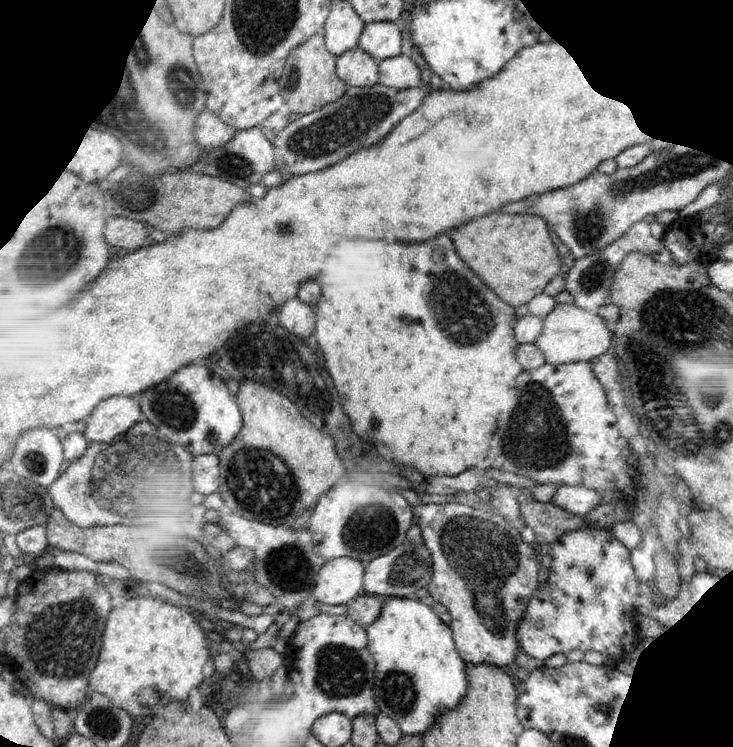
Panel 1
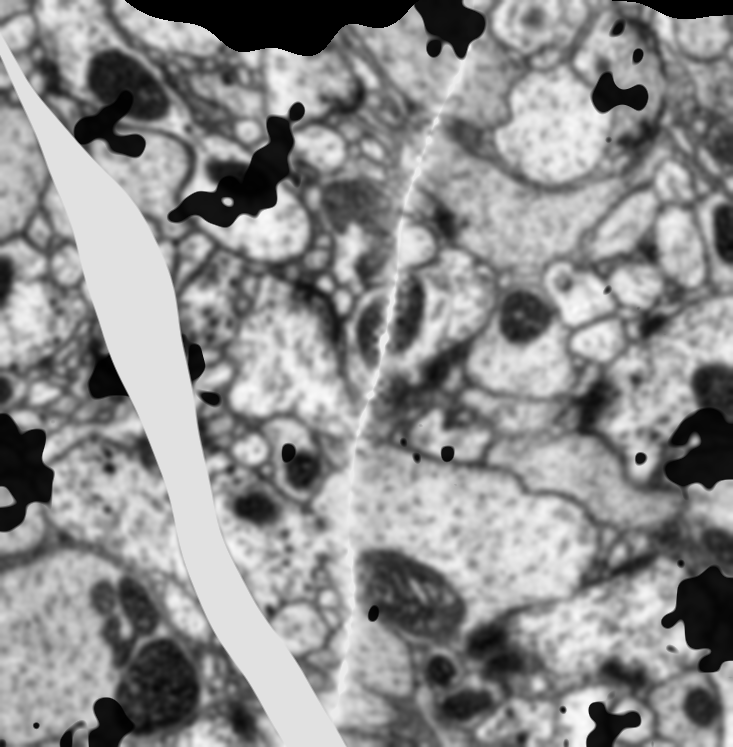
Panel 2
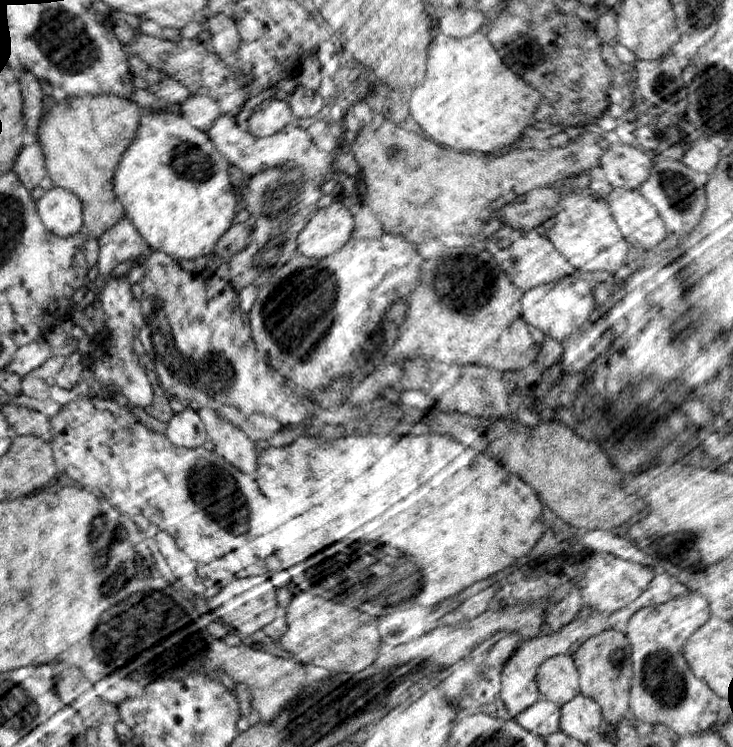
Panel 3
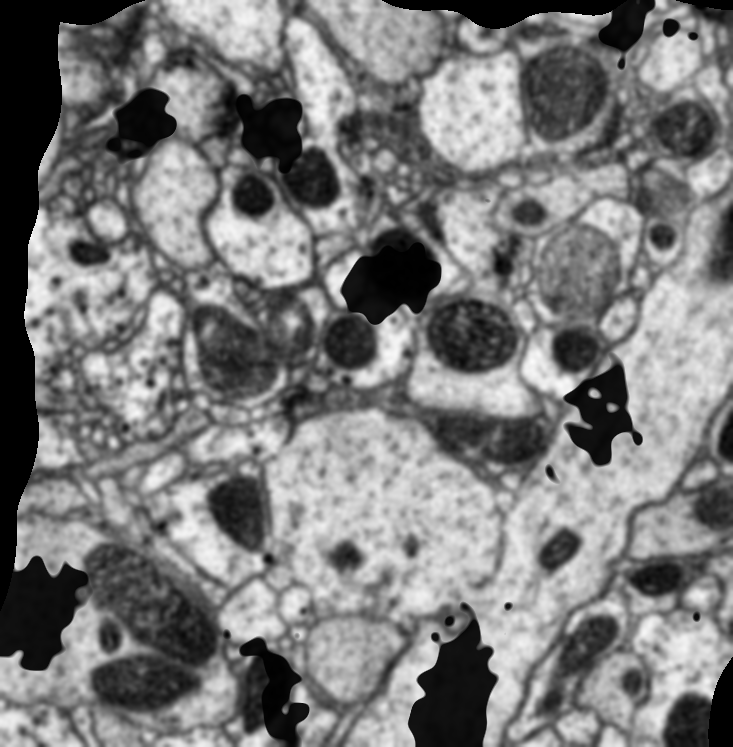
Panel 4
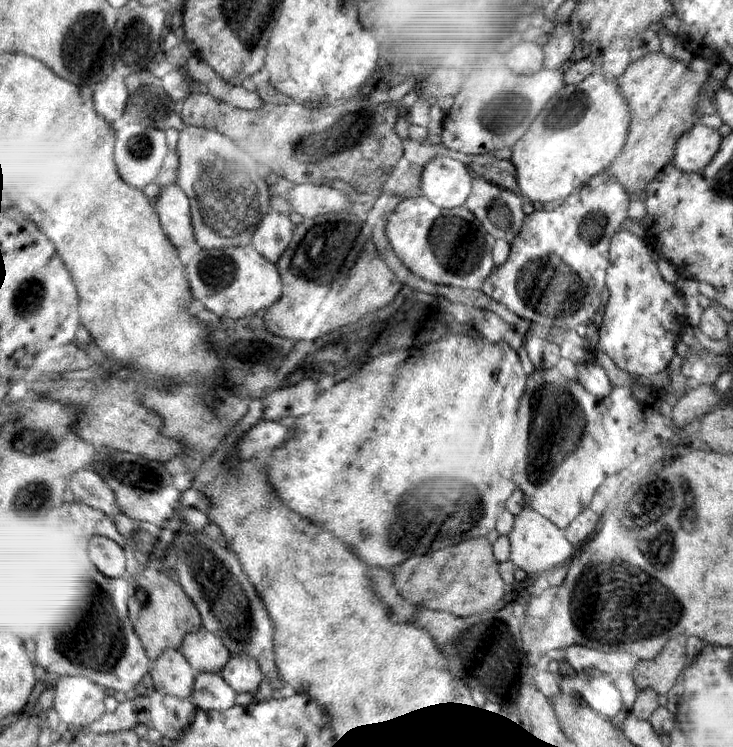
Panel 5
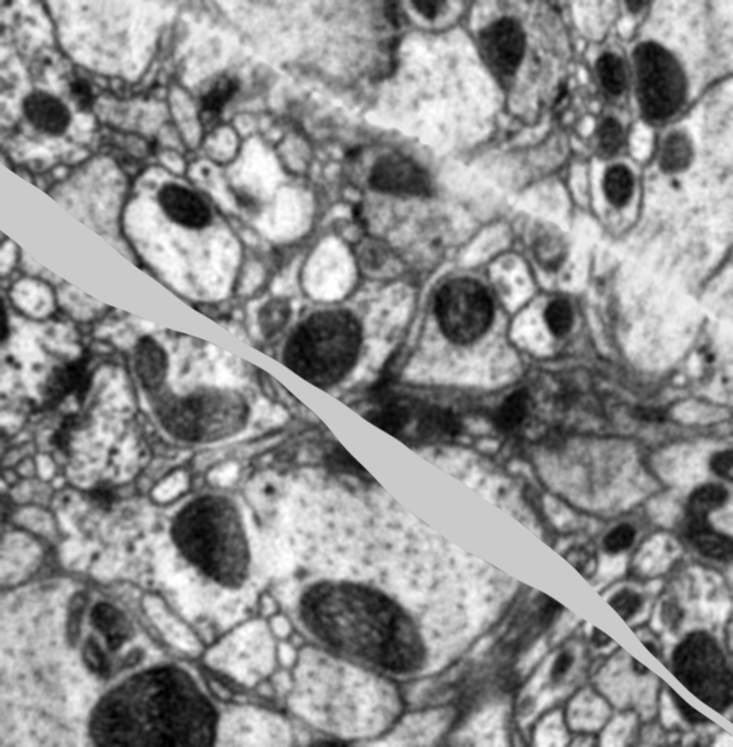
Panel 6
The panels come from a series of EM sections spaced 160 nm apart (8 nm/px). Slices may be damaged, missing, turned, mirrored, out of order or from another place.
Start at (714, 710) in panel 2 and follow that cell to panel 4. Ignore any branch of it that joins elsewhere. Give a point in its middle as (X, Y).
(617, 685)

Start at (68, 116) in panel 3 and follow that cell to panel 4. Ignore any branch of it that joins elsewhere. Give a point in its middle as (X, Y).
(171, 202)

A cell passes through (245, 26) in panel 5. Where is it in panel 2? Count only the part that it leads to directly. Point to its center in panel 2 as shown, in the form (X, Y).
(620, 59)

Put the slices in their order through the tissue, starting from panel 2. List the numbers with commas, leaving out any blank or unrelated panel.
2, 3, 6, 5, 1, 4

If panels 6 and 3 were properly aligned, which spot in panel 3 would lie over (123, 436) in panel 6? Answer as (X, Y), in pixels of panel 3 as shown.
(130, 369)

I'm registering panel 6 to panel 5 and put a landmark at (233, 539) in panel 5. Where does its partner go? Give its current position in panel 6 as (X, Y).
(542, 628)

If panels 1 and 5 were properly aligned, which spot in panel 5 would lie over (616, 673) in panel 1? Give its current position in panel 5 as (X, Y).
(692, 276)

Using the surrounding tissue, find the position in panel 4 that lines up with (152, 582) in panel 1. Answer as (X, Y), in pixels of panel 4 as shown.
(518, 184)

